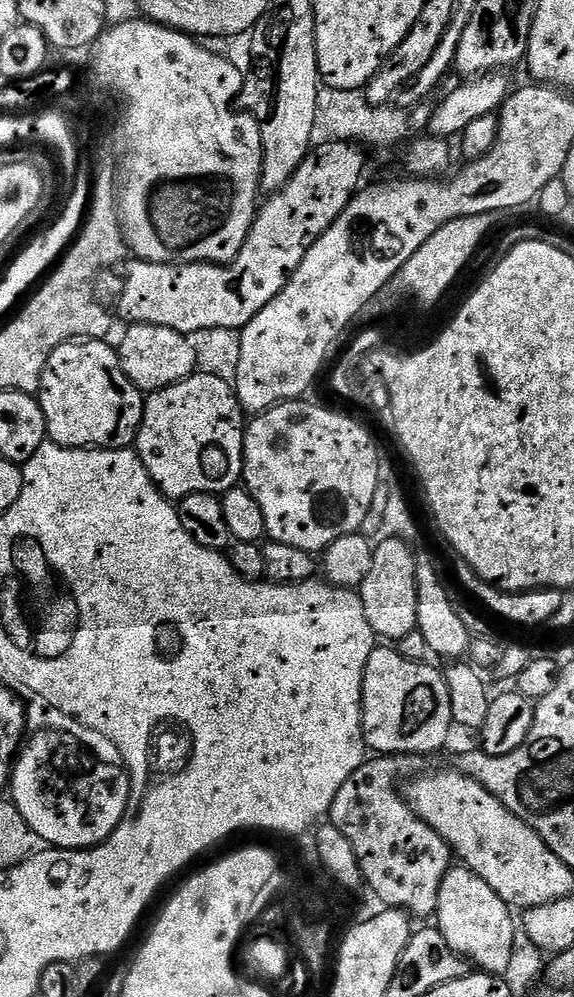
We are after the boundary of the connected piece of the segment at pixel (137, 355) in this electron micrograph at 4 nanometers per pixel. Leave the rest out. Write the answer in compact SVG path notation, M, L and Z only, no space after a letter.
M129 323L125 328L128 329L118 343L120 365L139 392L151 394L169 388L197 371L194 348L185 333L153 324Z

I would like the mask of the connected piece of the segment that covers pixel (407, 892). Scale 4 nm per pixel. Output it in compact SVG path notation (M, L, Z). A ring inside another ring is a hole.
M380 754L375 758L365 759L362 766L358 766L358 770L354 770L354 774L350 774L350 778L346 778L346 782L342 782L342 790L338 790L338 794L334 798L332 803L332 810L330 813L330 823L337 827L342 834L346 834L347 840L350 842L350 846L354 846L354 854L358 854L358 866L362 866L362 874L364 875L364 883L372 892L381 900L381 905L387 906L392 910L399 910L407 912L409 917L417 918L416 916L428 916L431 917L436 910L436 903L440 897L440 887L442 882L446 878L448 869L453 867L454 853L451 848L448 847L448 843L436 833L433 828L426 822L422 822L422 818L409 806L407 799L396 789L396 783L400 780L400 775L403 774L407 768L412 768L416 764L417 757L412 754Z

